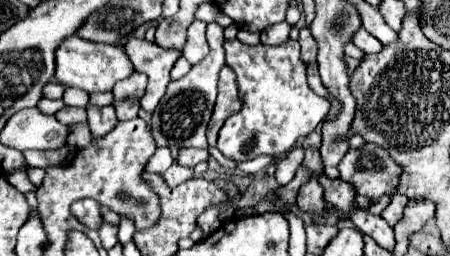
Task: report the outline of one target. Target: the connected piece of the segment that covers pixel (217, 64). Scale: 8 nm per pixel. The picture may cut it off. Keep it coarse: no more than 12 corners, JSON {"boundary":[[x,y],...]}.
{"boundary":[[224,29],[210,53],[152,113],[156,147],[208,149],[206,127],[224,67]]}

